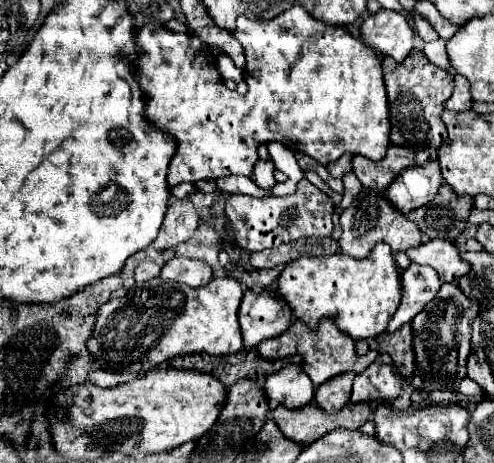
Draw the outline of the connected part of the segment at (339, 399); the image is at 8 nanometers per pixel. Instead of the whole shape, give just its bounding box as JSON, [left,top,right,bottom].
[314,372,354,414]

